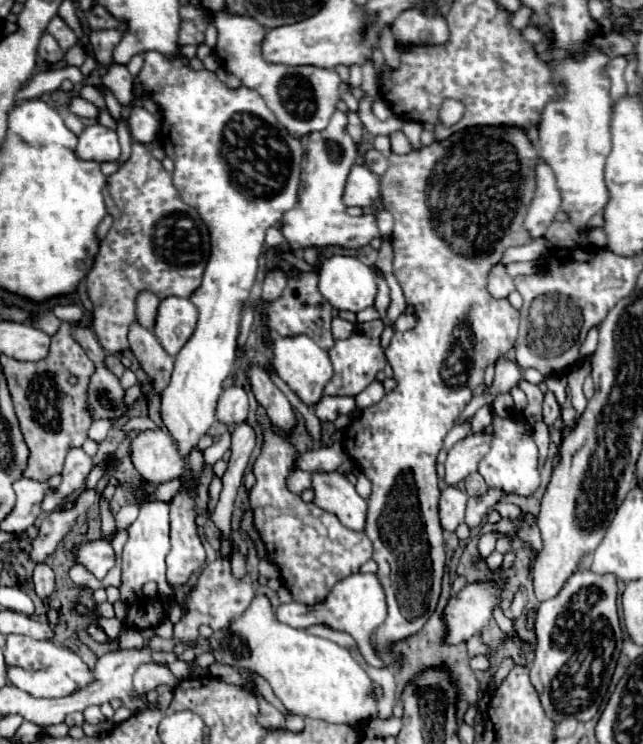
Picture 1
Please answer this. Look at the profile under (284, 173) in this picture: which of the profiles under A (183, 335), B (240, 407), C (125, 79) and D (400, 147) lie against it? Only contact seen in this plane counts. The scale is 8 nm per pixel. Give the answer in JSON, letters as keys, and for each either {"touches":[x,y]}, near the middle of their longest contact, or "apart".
{"A":{"touches":[195,326]},"B":{"touches":[216,405]},"C":{"touches":[135,87]},"D":"apart"}

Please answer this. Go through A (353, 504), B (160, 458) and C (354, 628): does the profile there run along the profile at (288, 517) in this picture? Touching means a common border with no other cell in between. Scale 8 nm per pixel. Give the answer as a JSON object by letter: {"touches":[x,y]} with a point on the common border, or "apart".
{"A":{"touches":[337,517]},"B":"apart","C":{"touches":[328,591]}}

